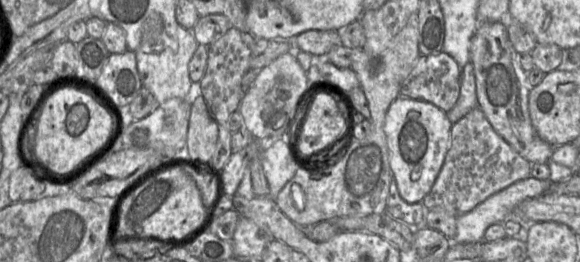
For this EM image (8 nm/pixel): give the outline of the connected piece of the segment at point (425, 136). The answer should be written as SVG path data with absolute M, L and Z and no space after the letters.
M399 96L390 105L384 123L389 162L399 194L407 203L421 203L431 191L450 147L452 125L446 112L426 101Z

